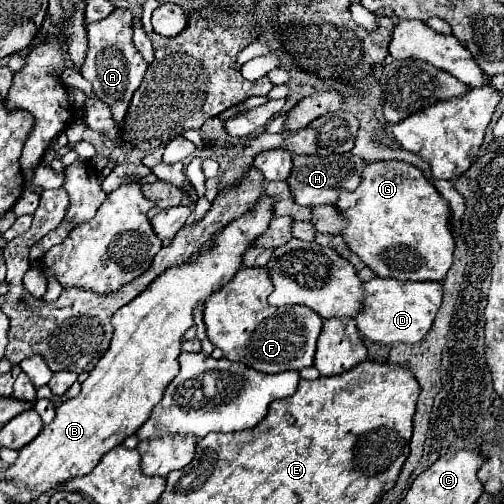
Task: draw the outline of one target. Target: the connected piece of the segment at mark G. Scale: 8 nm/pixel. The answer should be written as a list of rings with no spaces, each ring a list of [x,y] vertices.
[[[370,162],[360,172],[360,184],[356,190],[342,190],[336,200],[338,212],[348,220],[346,228],[340,232],[344,244],[378,276],[378,278],[396,278],[396,280],[442,280],[452,264],[454,238],[446,226],[448,202],[438,194],[430,180],[422,174],[420,168],[408,162]]]

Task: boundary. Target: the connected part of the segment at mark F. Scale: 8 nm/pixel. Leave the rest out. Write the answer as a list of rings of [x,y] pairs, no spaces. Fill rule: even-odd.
[[[240,268],[230,282],[206,298],[204,324],[208,340],[224,352],[224,358],[246,362],[246,366],[264,374],[312,366],[322,318],[304,306],[272,308],[266,302],[270,292],[272,282],[266,268]]]

